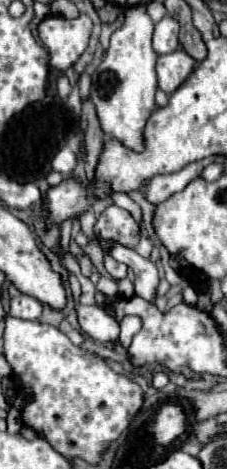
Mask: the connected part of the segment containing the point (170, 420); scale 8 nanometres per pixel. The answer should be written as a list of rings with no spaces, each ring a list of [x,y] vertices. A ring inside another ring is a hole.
[[[178,403],[162,405],[162,411],[148,425],[148,431],[154,437],[156,445],[170,445],[186,431],[186,413]]]

